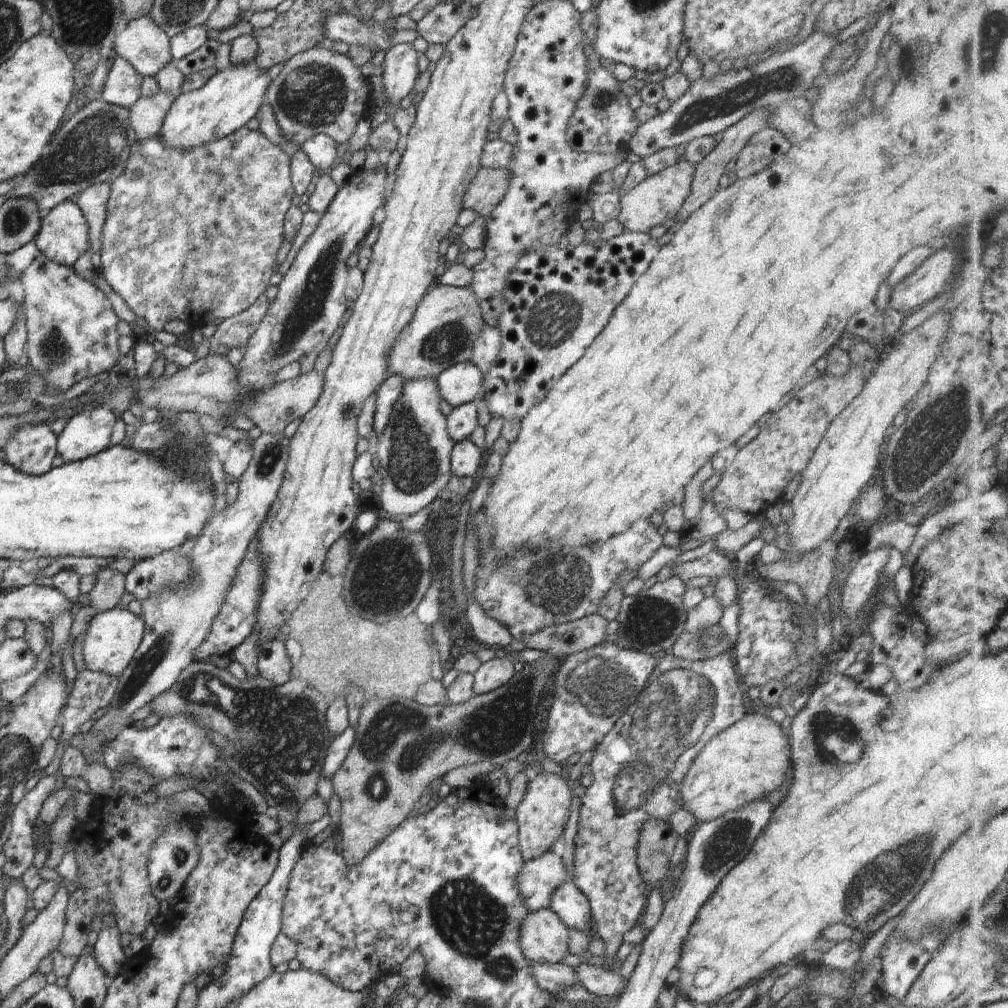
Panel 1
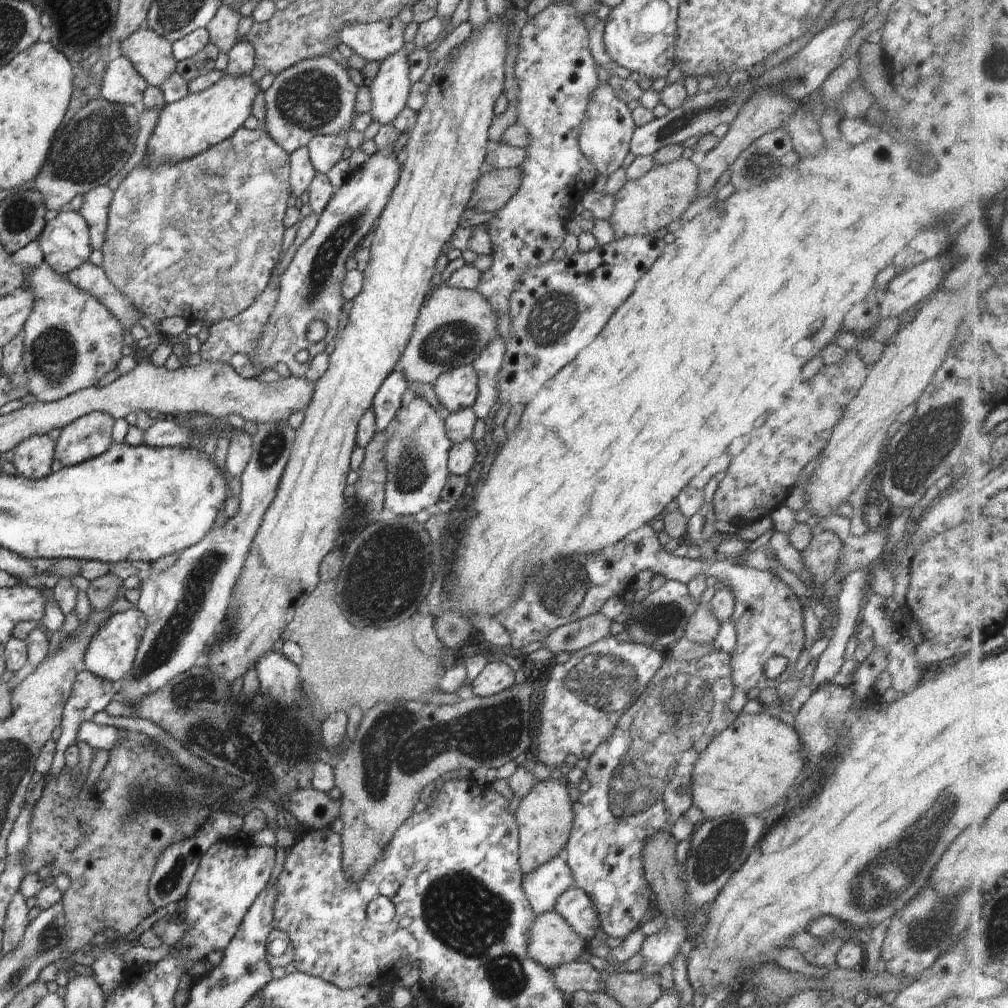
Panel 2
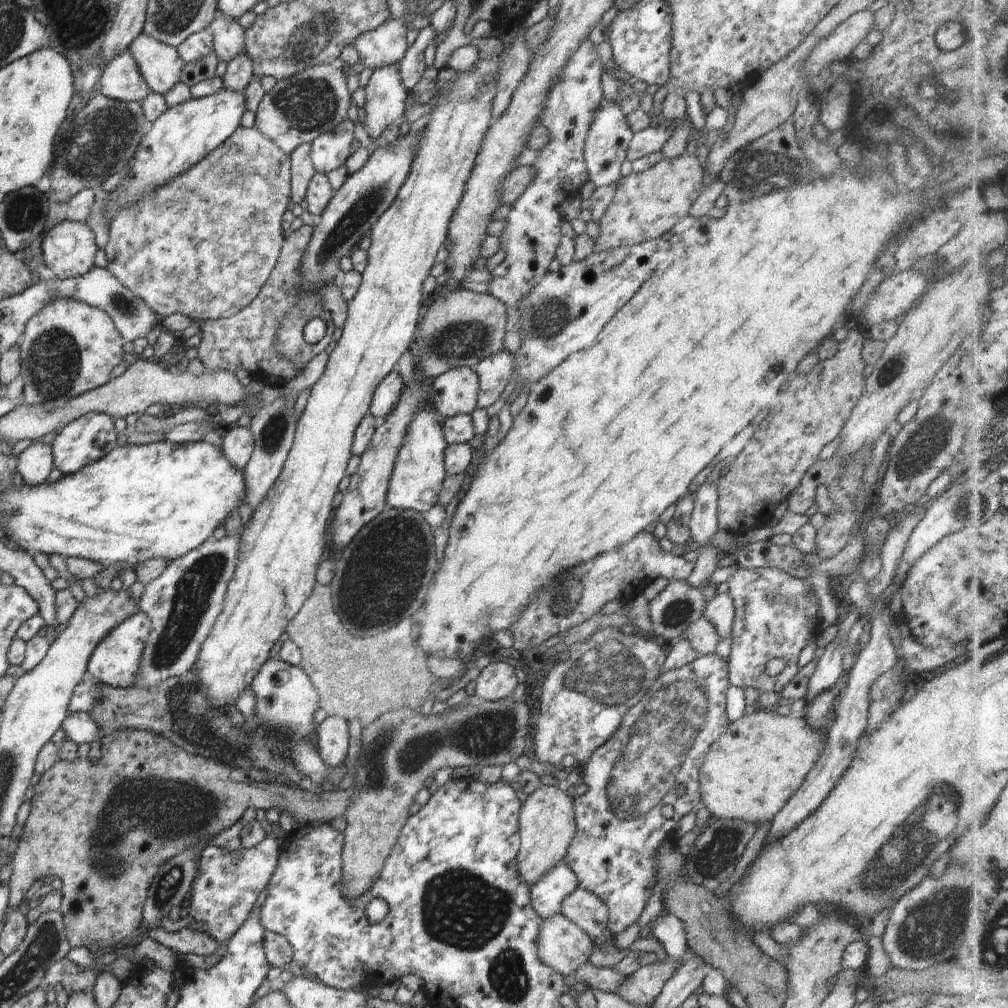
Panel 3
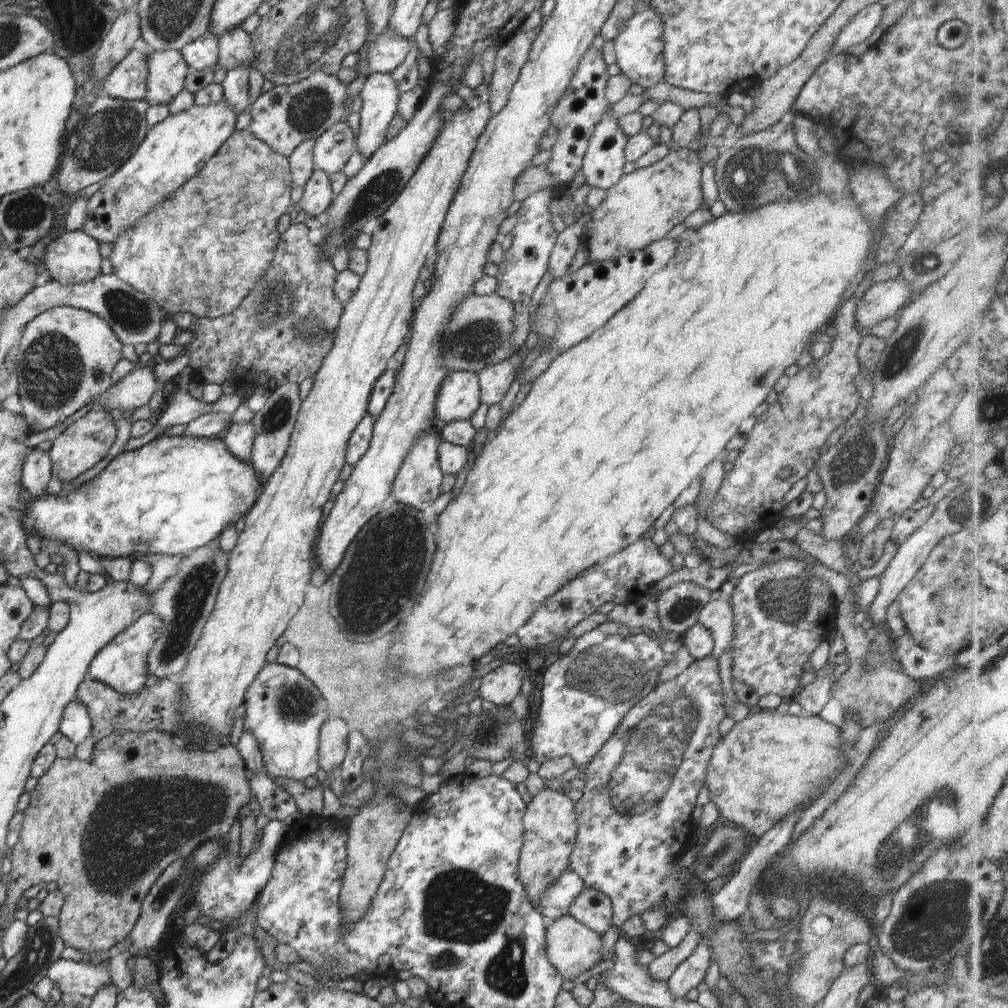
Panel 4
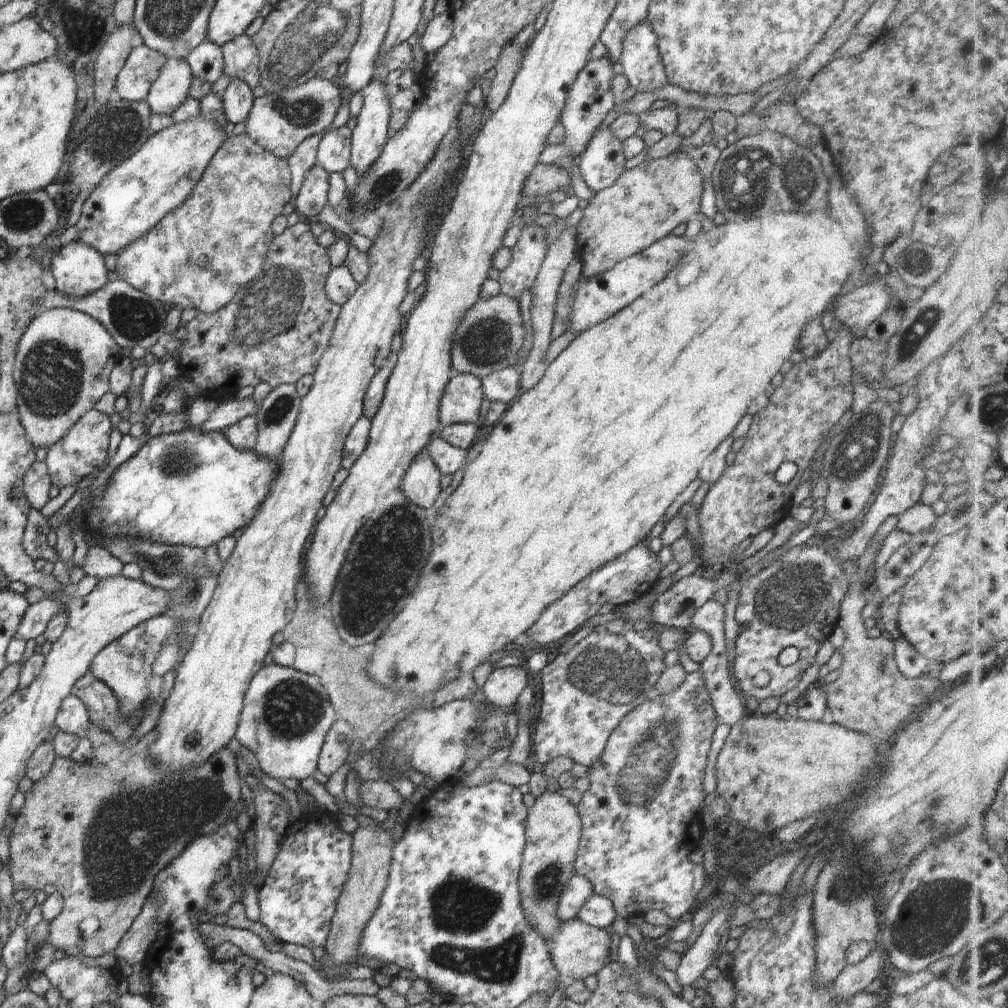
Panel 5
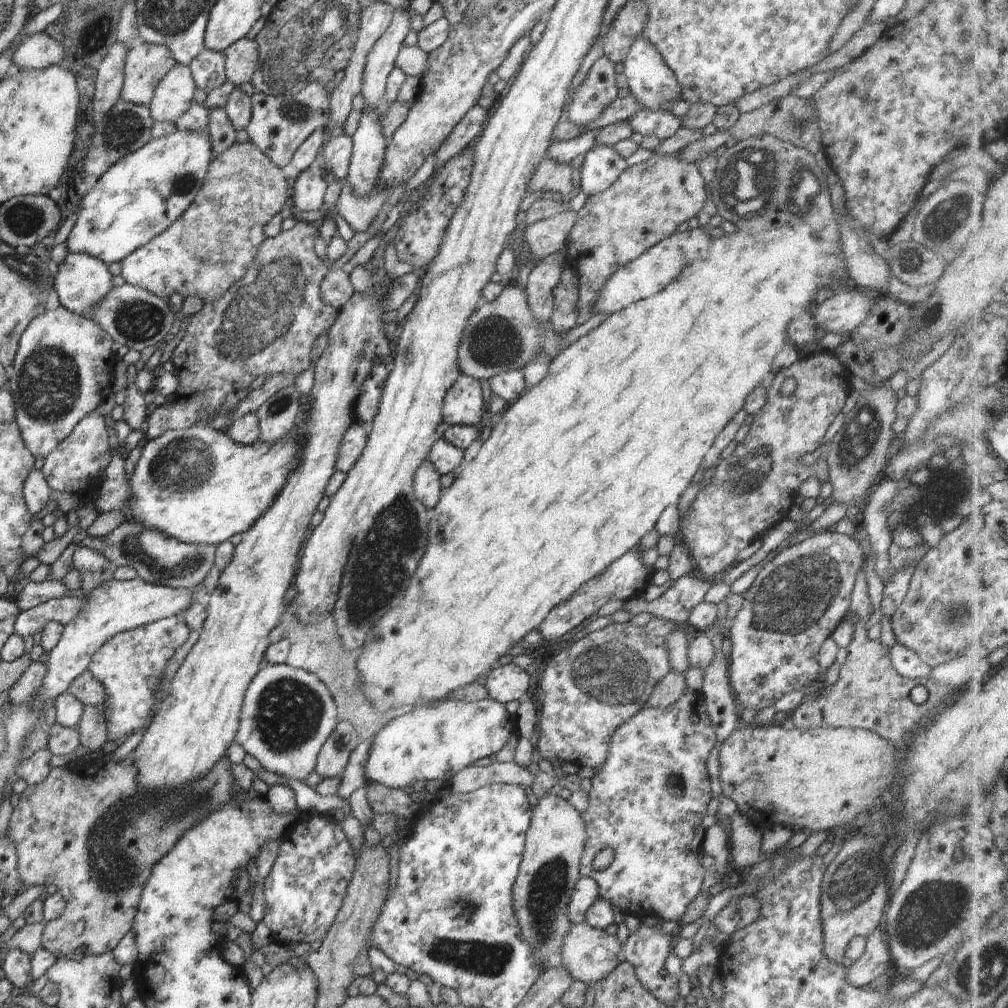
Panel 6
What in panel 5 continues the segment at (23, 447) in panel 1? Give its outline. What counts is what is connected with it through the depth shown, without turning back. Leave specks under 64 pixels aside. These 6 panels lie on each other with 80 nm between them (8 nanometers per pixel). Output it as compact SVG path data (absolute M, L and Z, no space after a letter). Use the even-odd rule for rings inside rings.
M35 461L23 476L23 484L23 491L30 506L42 510L51 499L48 494L52 488L46 463Z

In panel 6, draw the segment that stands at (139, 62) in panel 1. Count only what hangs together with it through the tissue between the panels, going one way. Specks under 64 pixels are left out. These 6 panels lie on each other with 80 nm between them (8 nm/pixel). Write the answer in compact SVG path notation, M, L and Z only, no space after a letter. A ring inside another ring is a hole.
M176 63L158 83L149 109L154 122L175 122L194 104L197 89L192 73L186 65Z

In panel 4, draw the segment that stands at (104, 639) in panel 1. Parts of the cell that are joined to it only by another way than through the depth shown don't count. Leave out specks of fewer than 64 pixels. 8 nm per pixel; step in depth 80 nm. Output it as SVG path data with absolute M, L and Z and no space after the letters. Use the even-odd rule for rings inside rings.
M148 612L135 620L124 632L117 634L100 652L88 667L88 676L103 682L123 695L135 695L146 687L147 656L162 632L164 623L158 615Z

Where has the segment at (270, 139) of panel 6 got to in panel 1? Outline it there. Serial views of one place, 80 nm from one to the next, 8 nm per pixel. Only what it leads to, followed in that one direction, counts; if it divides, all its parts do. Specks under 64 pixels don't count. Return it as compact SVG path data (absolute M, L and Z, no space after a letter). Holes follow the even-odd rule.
M328 48L304 50L284 63L278 77L266 92L266 103L272 106L276 122L286 138L299 146L311 135L324 133L337 145L352 138L360 120L369 117L372 102L370 80L362 75L348 55Z

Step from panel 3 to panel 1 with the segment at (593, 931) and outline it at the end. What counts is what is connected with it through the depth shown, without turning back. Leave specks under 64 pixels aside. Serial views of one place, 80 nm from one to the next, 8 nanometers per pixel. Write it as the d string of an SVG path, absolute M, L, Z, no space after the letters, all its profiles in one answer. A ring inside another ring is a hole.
M570 879L552 893L549 907L569 929L593 934L590 901Z

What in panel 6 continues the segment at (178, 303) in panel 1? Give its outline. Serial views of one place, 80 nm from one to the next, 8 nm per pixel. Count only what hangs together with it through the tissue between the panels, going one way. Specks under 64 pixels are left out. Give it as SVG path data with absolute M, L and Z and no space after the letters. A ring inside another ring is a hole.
M239 142L234 143L226 152L223 152L220 156L217 156L210 164L204 177L204 182L194 199L194 202L184 211L184 214L175 220L163 233L160 233L156 238L148 241L143 247L137 248L132 254L129 254L126 258L121 260L122 270L121 276L125 282L138 288L146 289L147 291L153 292L164 301L168 302L169 297L174 292L182 294L183 298L187 296L199 296L202 298L204 303L211 303L215 300L221 299L225 292L231 287L231 284L238 280L246 280L254 270L251 262L255 259L255 254L258 247L261 246L263 240L266 239L264 236L264 225L274 216L278 215L282 211L282 206L286 202L286 198L291 195L288 190L288 185L292 181L287 180L282 169L278 168L267 154L264 154L259 148L254 146L254 143L249 142L242 144Z

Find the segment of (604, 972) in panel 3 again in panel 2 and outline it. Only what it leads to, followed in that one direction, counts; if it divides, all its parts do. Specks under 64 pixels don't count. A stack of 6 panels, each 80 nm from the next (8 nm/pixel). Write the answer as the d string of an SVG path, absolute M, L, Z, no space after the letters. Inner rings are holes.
M574 961L549 970L554 977L557 989L570 999L576 990L592 994L604 990L603 976L589 962Z

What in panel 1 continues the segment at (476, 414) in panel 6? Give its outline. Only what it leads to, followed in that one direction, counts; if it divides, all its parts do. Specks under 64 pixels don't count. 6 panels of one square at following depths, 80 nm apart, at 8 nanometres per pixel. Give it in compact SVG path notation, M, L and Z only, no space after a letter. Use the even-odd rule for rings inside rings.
M464 361L448 366L444 372L440 372L436 382L438 382L440 396L454 408L480 396L483 377L474 363Z

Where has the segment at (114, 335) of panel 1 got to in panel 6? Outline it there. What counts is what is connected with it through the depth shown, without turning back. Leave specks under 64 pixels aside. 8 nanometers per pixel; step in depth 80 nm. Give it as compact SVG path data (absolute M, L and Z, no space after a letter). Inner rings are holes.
M58 307L37 316L28 323L19 338L13 360L14 375L6 386L13 396L15 423L18 425L26 448L35 458L45 458L54 451L87 414L98 411L103 400L111 393L112 371L121 354L112 351L112 339L94 320L68 312Z

